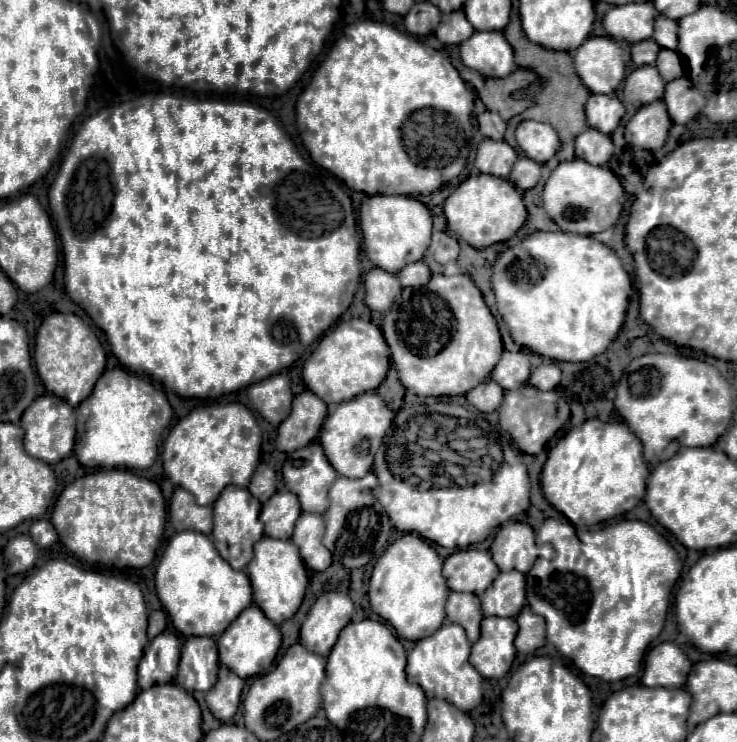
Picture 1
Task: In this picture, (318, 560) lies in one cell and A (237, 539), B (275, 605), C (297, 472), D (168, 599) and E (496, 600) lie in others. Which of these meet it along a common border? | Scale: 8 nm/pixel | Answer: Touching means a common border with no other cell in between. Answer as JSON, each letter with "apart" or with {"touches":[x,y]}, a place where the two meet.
{"A":"apart","B":{"touches":[299,555]},"C":{"touches":[313,512]},"D":"apart","E":"apart"}

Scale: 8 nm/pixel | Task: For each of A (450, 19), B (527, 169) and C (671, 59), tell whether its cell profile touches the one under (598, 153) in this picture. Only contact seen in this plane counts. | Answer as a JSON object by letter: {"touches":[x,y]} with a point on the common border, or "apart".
{"A":"apart","B":"apart","C":"apart"}

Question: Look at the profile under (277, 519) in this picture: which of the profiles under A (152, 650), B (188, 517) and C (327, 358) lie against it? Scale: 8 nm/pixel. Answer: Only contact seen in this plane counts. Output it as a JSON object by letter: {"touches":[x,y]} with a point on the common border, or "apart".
{"A":"apart","B":"apart","C":"apart"}

